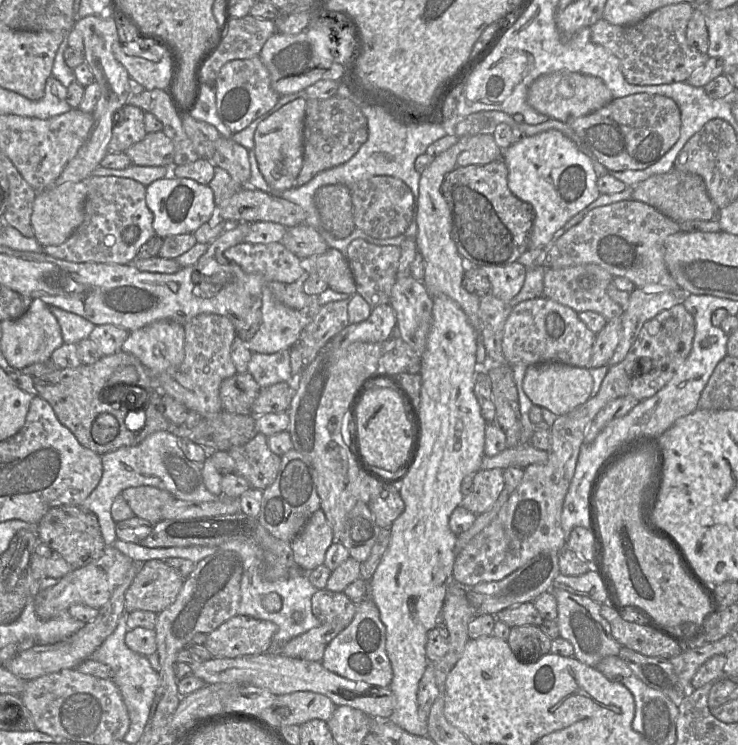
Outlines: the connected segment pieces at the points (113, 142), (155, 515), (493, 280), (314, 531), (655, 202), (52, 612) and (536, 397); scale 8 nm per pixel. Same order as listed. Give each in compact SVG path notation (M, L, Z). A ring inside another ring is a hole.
M125 104L119 112L118 123L113 125L108 153L125 152L130 146L146 136L144 111Z
M153 486L126 488L121 492L121 496L136 516L153 525L164 520L164 507L175 499L169 492Z
M519 262L477 268L489 278L491 294L505 302L511 301L520 292L527 272L527 268Z
M319 508L291 541L293 558L303 570L310 572L324 563L326 551L333 541L331 526Z
M672 169L656 174L634 186L631 200L640 201L655 208L676 222L716 219L719 209L711 200L706 184L699 175Z
M113 545L104 549L102 556L83 567L75 568L59 579L54 585L40 590L34 597L34 607L40 619L50 619L74 604L82 604L95 609L103 607L110 599L115 588L122 583L134 561Z
M549 362L528 366L522 387L534 405L547 408L560 416L574 410L590 398L593 378L588 368Z

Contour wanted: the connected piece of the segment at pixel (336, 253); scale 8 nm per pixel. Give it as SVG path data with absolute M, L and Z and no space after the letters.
M328 248L326 252L306 263L308 268L315 270L332 290L349 296L357 292L347 258L338 249Z

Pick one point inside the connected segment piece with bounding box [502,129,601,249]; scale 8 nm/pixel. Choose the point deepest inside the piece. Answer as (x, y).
(546, 170)

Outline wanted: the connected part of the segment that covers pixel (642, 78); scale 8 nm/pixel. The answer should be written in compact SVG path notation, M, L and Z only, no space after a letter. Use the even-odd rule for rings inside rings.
M692 3L670 4L632 25L614 25L601 18L590 26L591 40L619 59L622 74L631 85L686 82L709 58L707 53L692 50L687 43L686 29L694 10Z

